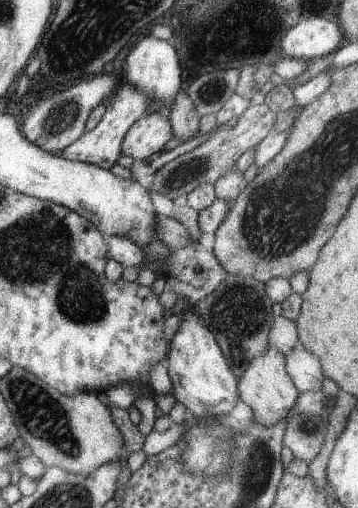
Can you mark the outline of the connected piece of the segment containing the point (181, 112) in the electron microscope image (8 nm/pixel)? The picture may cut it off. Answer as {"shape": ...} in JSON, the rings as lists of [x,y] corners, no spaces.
{"shape":[[[185,87],[176,95],[168,115],[174,136],[182,138],[182,143],[194,139],[195,134],[200,132],[201,117],[198,115],[192,99],[188,97]]]}

